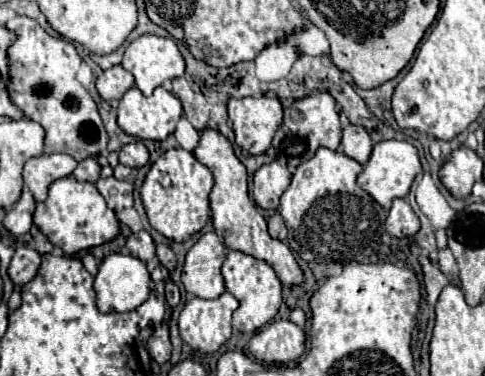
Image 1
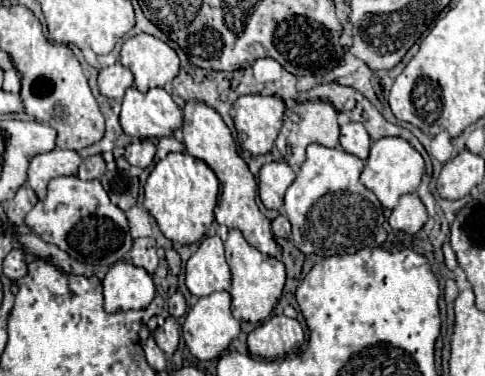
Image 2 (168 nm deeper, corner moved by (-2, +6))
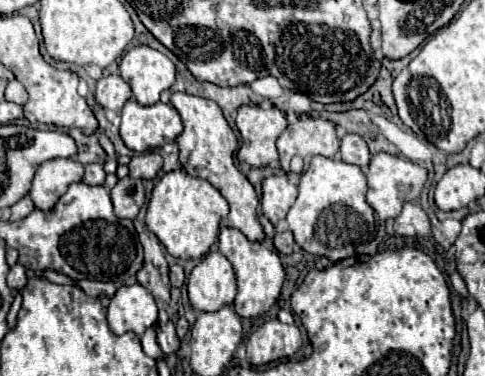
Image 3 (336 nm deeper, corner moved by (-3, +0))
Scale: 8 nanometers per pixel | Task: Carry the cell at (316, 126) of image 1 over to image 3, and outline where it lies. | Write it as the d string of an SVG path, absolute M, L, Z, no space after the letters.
M304 116L298 122L290 124L276 142L280 152L280 164L286 172L290 172L288 164L292 156L300 156L304 166L312 160L312 156L326 156L336 158L340 142L336 138L336 128L332 122L324 118Z

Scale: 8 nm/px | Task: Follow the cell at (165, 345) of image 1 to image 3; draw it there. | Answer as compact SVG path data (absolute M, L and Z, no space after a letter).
M172 322L156 326L156 340L158 340L158 344L160 344L164 354L174 354L180 348L180 342L178 342L178 336L176 336L176 328L174 328Z

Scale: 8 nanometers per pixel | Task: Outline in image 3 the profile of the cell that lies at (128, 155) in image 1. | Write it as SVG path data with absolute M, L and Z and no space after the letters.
M144 152L138 154L130 160L130 178L142 178L142 180L152 180L158 176L162 168L162 156L160 152Z

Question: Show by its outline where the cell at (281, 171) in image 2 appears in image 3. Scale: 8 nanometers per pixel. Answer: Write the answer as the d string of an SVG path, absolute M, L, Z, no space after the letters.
M268 176L262 182L262 214L272 222L278 224L286 218L288 210L292 208L298 196L298 188L290 184L288 176Z

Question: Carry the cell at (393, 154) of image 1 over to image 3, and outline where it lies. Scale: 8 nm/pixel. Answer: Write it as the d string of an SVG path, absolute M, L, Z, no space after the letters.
M386 152L372 156L368 170L368 194L366 200L374 208L380 220L396 218L406 202L418 200L422 188L426 184L426 168L400 156L390 156Z

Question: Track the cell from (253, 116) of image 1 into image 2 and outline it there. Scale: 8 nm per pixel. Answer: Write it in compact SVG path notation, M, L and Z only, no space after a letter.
M247 94L239 96L233 108L239 146L251 154L271 152L281 128L285 102L279 96Z

